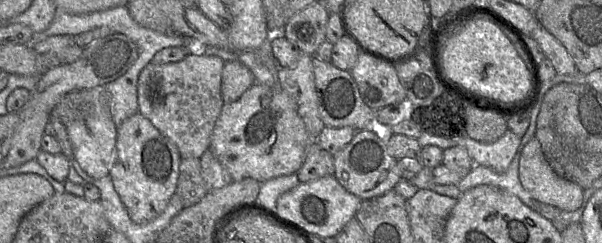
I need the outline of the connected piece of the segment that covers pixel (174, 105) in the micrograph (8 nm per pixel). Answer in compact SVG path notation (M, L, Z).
M195 51L175 63L156 64L151 61L139 75L137 82L138 112L175 143L181 159L200 159L209 148L212 131L224 106L221 95L224 64L225 61L219 56Z

